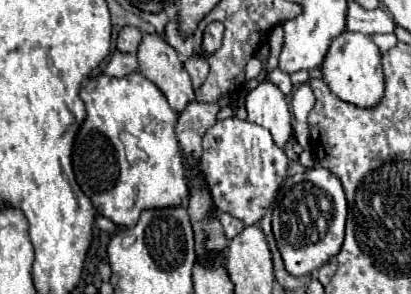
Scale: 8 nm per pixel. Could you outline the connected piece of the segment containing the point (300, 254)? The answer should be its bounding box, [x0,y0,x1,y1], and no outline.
[273,166,347,276]

